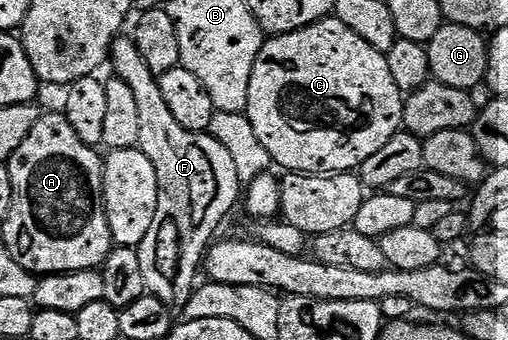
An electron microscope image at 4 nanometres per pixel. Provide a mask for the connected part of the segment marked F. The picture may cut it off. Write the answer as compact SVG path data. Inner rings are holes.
M120 35L111 42L111 52L109 54L109 65L115 68L114 76L118 80L129 83L129 88L133 91L133 96L137 99L137 120L139 125L139 144L137 148L145 155L145 159L149 159L149 163L153 163L153 167L157 171L157 211L153 215L153 227L149 227L145 239L141 239L141 243L137 246L139 258L141 259L141 275L145 275L145 283L147 284L147 293L152 297L161 299L166 305L172 307L186 306L187 301L191 298L193 290L196 288L197 280L195 276L201 273L201 266L205 261L205 254L213 244L211 236L215 233L215 228L222 223L227 217L227 212L235 205L235 200L241 197L241 182L238 177L237 166L233 163L233 157L229 151L222 146L217 138L211 136L210 133L190 133L185 127L181 127L181 123L177 123L177 119L173 119L173 114L169 112L169 107L165 104L165 95L161 95L161 87L159 86L159 77L153 71L149 71L149 67L145 63L145 59L141 59L141 51L136 47L134 40L130 36Z

